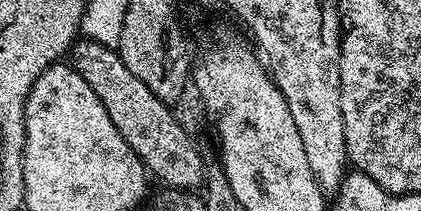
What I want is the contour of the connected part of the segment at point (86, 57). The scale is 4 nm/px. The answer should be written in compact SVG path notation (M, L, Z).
M87 40L77 41L70 51L70 62L86 80L86 84L90 84L90 88L94 88L94 96L98 96L98 100L102 100L110 120L114 120L114 128L118 128L122 140L126 140L126 144L130 144L130 148L140 157L153 179L161 178L165 187L186 191L196 188L192 186L198 185L197 187L199 187L205 181L206 167L204 168L200 150L196 147L195 140L184 131L183 124L172 115L173 107L169 103L158 100L158 96L154 96L154 92L150 92L150 88L146 88L146 84L142 84L142 80L138 80L138 76L134 76L134 72L130 72L130 68L126 68L126 64L113 47Z

